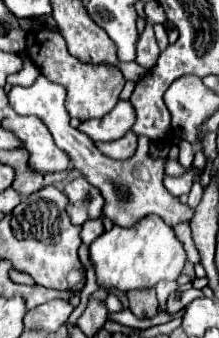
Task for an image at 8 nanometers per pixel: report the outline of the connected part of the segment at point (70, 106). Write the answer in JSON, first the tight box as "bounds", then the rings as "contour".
{"bounds":[26,26,126,120],"contour":[[[40,26],[32,32],[28,32],[26,54],[48,80],[58,82],[66,88],[66,110],[68,110],[70,118],[78,118],[78,120],[100,118],[100,116],[106,116],[118,104],[118,96],[126,82],[122,72],[114,66],[82,64],[78,58],[74,58],[66,50],[64,38],[58,32],[52,32],[48,26]]]}

